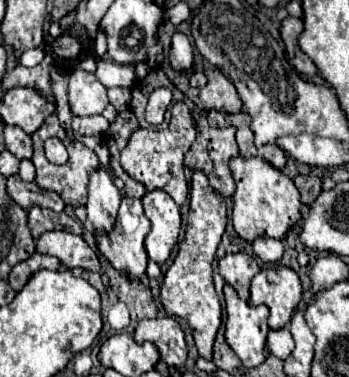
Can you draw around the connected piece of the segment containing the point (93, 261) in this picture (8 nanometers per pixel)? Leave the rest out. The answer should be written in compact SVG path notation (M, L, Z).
M47 231L45 235L41 235L37 239L37 253L45 253L45 255L53 255L61 261L61 265L65 265L67 269L87 269L87 271L99 271L99 259L95 255L95 251L83 241L83 237L69 233L69 231Z

